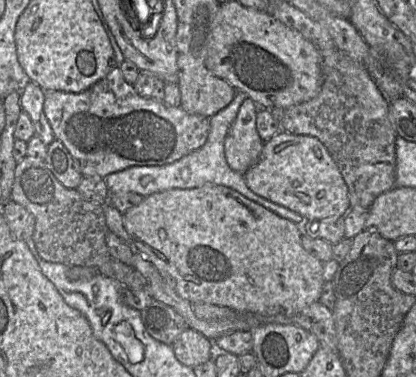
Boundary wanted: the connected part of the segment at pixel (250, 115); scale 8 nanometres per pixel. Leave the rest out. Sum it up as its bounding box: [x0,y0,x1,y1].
[224,98,264,175]

